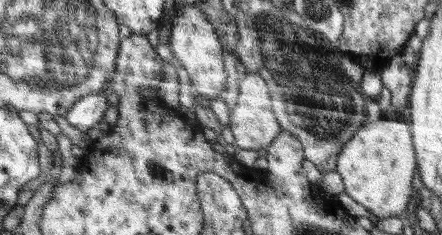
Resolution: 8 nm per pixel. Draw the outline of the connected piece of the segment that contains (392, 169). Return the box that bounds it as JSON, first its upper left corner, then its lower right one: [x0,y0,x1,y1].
[337,115,419,219]

